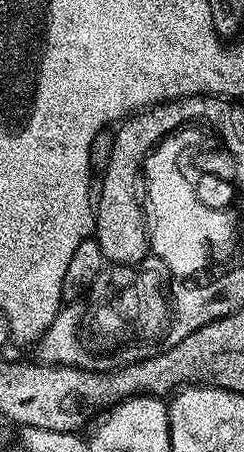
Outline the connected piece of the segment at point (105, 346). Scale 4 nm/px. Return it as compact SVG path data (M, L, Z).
M116 266L105 269L103 272L97 274L92 281L92 286L89 288L87 294L83 299L77 301L75 304L65 305L58 313L56 319L50 324L50 328L44 335L35 343L34 349L41 363L55 364L58 366L72 366L74 369L84 369L92 371L112 371L123 368L126 365L134 365L135 362L145 362L147 358L156 358L162 352L166 352L170 348L174 348L183 338L190 336L201 326L205 325L213 317L212 310L204 303L204 294L198 287L188 287L188 284L181 284L176 280L164 279L166 277L163 269L158 270L140 270L144 268L137 268L136 266Z

